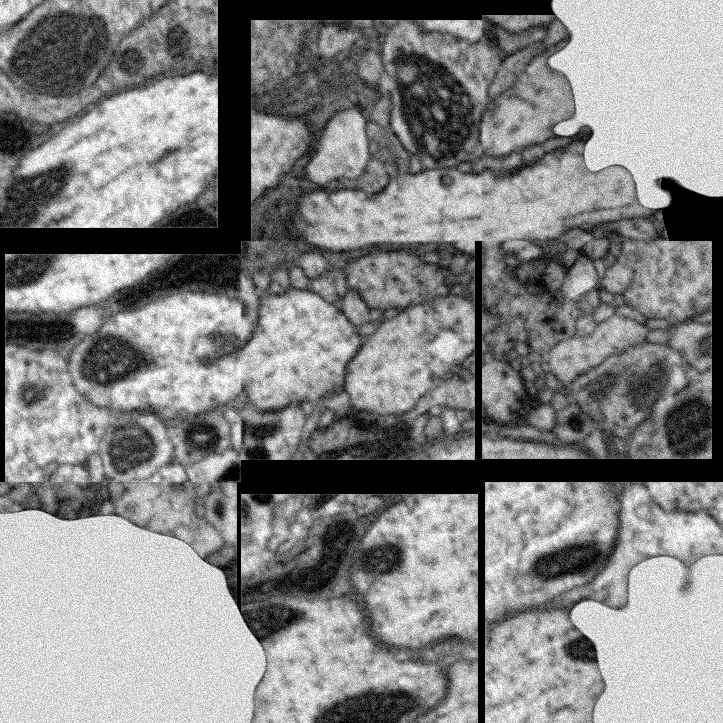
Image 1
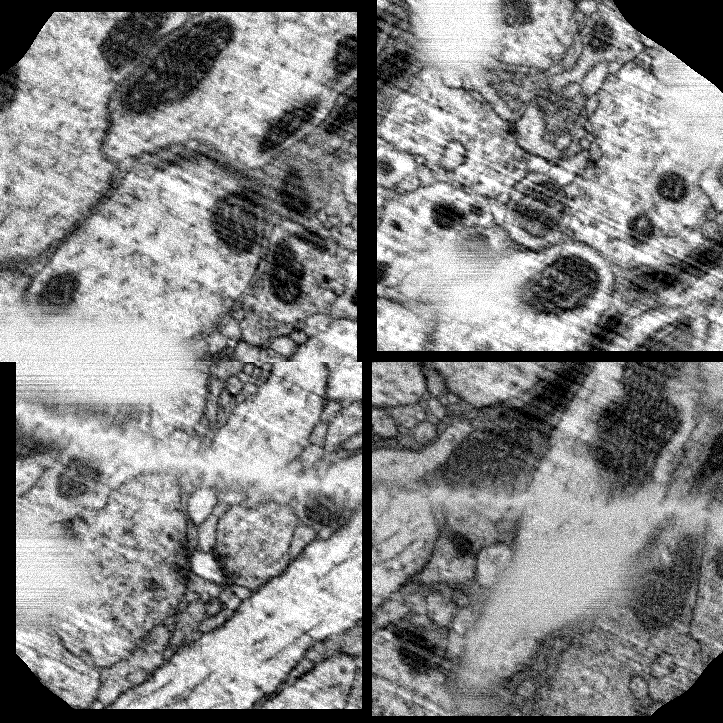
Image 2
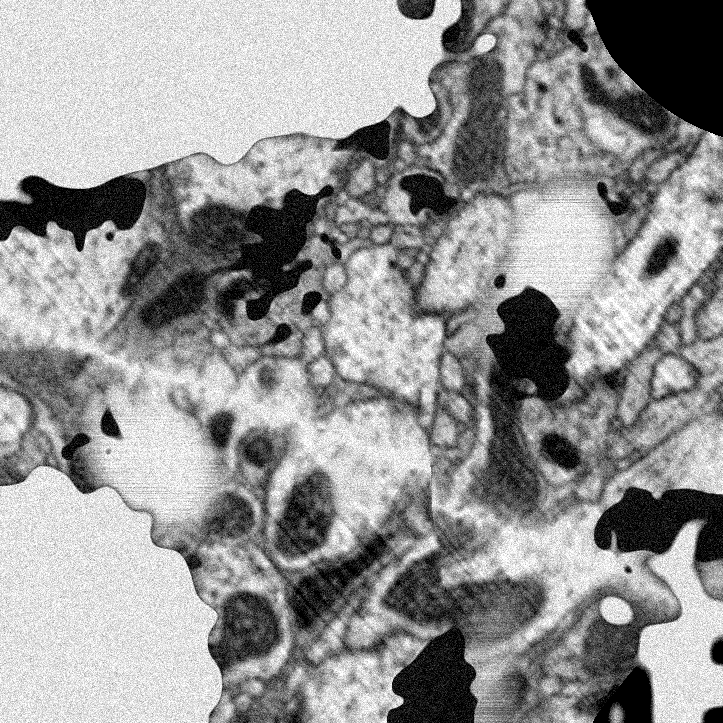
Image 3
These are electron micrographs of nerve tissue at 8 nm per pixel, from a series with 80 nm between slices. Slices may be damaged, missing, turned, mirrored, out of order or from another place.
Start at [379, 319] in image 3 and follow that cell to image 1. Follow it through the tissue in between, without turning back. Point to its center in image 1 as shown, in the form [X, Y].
[297, 353]

